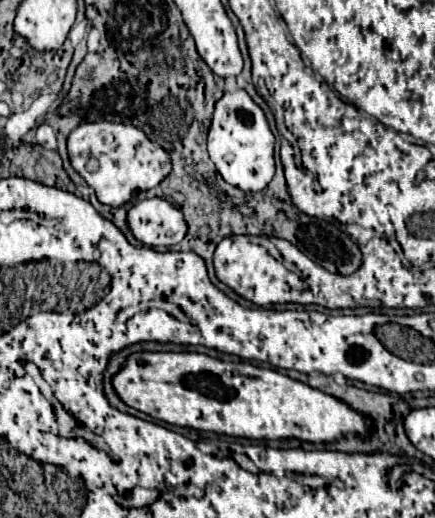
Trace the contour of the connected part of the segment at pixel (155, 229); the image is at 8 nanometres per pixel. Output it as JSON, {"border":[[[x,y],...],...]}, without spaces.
{"border":[[[161,198],[135,204],[127,214],[127,222],[133,236],[147,246],[173,246],[181,242],[187,232],[183,214]]]}

